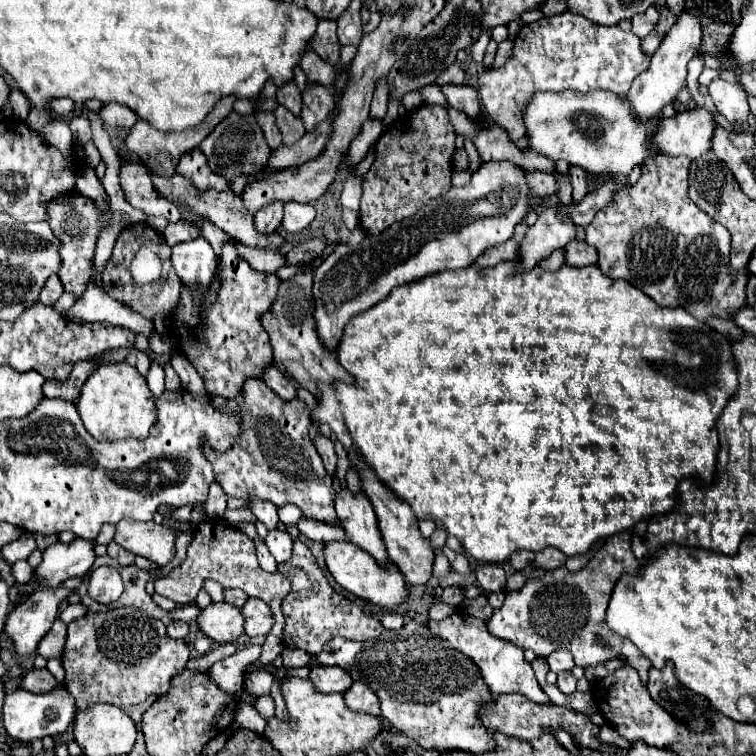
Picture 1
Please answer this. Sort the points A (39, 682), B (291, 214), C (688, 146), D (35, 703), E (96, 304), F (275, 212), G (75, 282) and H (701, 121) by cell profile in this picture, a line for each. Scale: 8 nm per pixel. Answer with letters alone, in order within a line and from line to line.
A
B
C H
D
E
F
G

